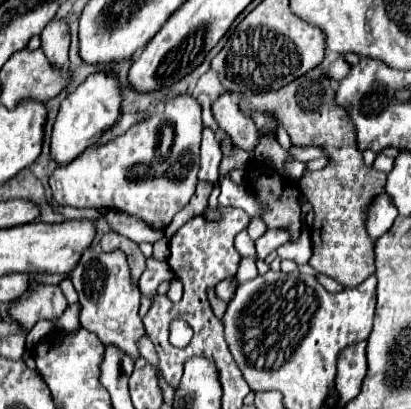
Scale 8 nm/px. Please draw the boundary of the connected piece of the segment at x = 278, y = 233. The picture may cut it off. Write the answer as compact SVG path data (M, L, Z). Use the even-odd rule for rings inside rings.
M272 228L272 230L268 230L262 238L256 240L256 256L260 260L266 260L266 256L270 252L274 252L278 246L290 242L290 238L292 238L290 232L284 230L284 228Z

